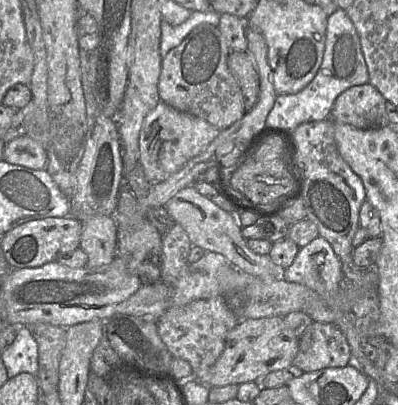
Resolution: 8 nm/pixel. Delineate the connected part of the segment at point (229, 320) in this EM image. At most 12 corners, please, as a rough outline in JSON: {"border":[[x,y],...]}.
{"border":[[217,296],[166,310],[157,329],[193,376],[216,362],[238,317]]}

